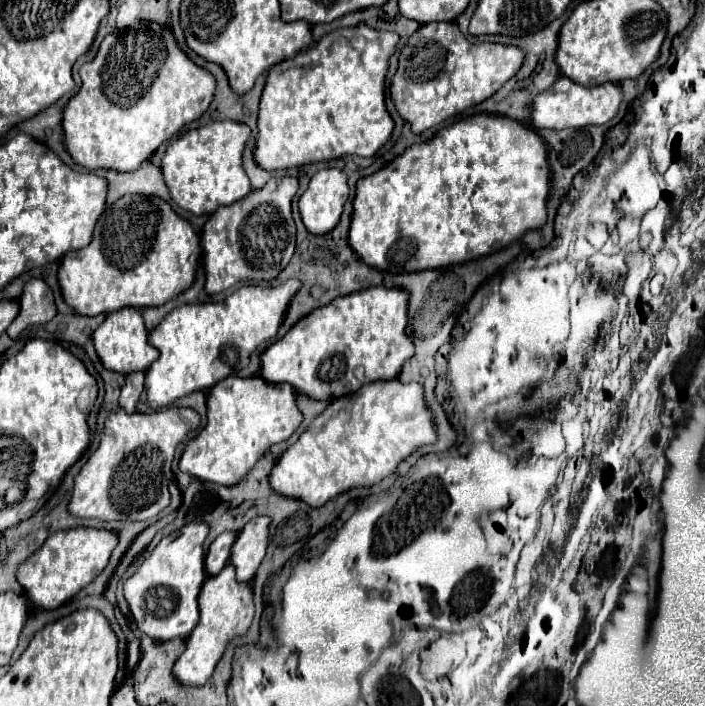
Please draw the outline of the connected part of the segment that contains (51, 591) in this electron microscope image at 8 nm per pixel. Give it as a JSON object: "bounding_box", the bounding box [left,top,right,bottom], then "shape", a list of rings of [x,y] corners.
{"bounding_box":[16,527,118,609],"shape":[[[76,527],[52,533],[46,543],[18,567],[16,579],[34,605],[42,609],[58,609],[104,571],[116,545],[118,533],[106,529]]]}

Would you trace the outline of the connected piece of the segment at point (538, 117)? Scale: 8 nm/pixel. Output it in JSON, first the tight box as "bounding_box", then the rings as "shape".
{"bounding_box":[532,77,622,129],"shape":[[[558,77],[558,81],[544,93],[536,95],[532,109],[532,125],[536,129],[568,129],[568,127],[588,127],[604,125],[618,115],[622,103],[622,87],[618,83],[602,83],[598,87],[582,87],[572,79]]]}

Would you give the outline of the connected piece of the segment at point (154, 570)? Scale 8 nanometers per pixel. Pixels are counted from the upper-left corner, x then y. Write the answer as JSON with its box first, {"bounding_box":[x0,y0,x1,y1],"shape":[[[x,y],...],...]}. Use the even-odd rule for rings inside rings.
{"bounding_box":[124,523,208,639],"shape":[[[188,523],[176,535],[164,537],[154,553],[140,565],[140,569],[124,583],[124,597],[138,629],[156,639],[188,639],[198,625],[198,595],[206,579],[204,569],[204,541],[208,537],[206,523]]]}

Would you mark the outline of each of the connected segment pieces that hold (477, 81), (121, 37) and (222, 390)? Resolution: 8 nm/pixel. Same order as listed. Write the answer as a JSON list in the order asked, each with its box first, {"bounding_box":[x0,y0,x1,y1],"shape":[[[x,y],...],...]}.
[{"bounding_box":[392,23,524,133],"shape":[[[452,23],[422,25],[400,53],[400,65],[392,79],[392,99],[412,125],[414,133],[424,133],[448,117],[454,117],[484,99],[492,97],[508,79],[512,79],[524,63],[524,51],[502,43],[470,43],[460,27]]]},{"bounding_box":[62,21,216,171],"shape":[[[142,21],[142,23],[138,23],[138,25],[132,25],[132,27],[126,27],[126,29],[120,29],[120,31],[114,31],[114,33],[110,33],[110,35],[106,35],[106,39],[104,39],[102,45],[100,45],[100,51],[98,51],[96,59],[94,59],[92,63],[84,63],[84,65],[82,65],[80,77],[82,77],[82,87],[80,87],[80,91],[70,99],[70,103],[66,105],[64,117],[62,117],[62,127],[64,127],[64,137],[66,137],[66,147],[68,147],[70,157],[72,157],[76,163],[80,163],[80,165],[84,165],[84,167],[88,167],[88,169],[104,167],[104,169],[114,169],[114,171],[136,171],[136,169],[142,165],[142,161],[150,159],[150,157],[154,155],[154,151],[156,151],[164,141],[168,141],[172,135],[176,135],[176,133],[178,133],[182,127],[186,127],[188,123],[196,121],[196,119],[210,107],[210,103],[212,103],[212,99],[214,99],[214,91],[216,91],[216,79],[214,79],[214,75],[212,75],[210,71],[206,71],[204,67],[196,65],[196,63],[178,47],[178,43],[176,43],[176,39],[174,39],[174,35],[172,35],[172,31],[170,31],[168,27],[164,27],[164,25],[160,25],[160,23],[152,23],[152,21],[148,21],[148,23]]]},{"bounding_box":[180,375,302,487],"shape":[[[260,375],[242,379],[226,377],[208,393],[208,423],[186,445],[180,469],[216,485],[232,487],[246,479],[254,463],[274,445],[286,441],[302,423],[302,413],[296,403],[296,391],[288,385],[268,383]]]}]

